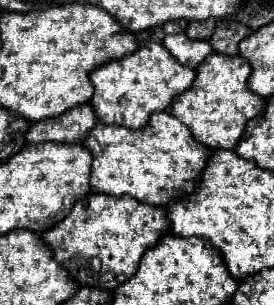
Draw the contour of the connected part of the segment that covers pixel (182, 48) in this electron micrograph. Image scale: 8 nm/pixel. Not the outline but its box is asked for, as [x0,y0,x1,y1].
[163,34,213,68]

